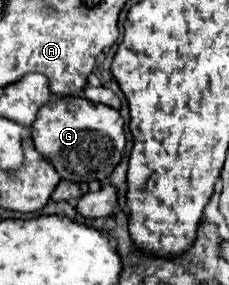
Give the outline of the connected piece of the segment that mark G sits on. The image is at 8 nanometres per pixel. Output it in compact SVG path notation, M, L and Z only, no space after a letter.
M55 97L43 105L31 127L35 149L53 163L55 171L75 183L105 181L125 153L125 127L117 109L81 97Z

